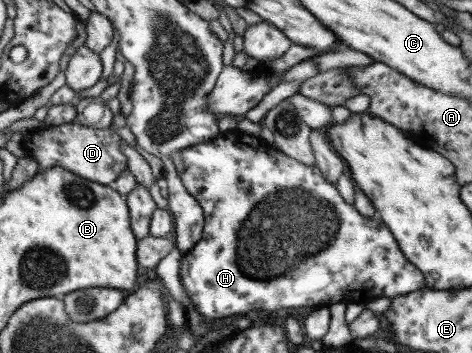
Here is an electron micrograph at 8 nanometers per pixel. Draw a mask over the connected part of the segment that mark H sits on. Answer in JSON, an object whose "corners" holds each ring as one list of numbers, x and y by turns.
{"corners":[[237,129,229,132,228,138,216,138,208,143,195,145,179,152,176,155,176,164,189,192,204,205,205,214,208,217,204,238,185,255,181,277,183,277,187,293,193,298,193,303,197,304,201,313,209,319,229,318,229,316,237,316,237,314,255,312,255,310,273,312,279,308,301,308,301,306,318,308,337,303,366,305,379,296,387,296,393,300,396,296,407,295,426,286,423,272,415,268,413,264,409,264,409,260,405,260,406,256,401,252,397,239,393,237,393,233,381,219,377,216,374,218,363,216,353,205,347,203,337,191,336,185,324,176,316,164,306,165,300,160,282,153,275,145,263,138,243,134,241,130]]}

